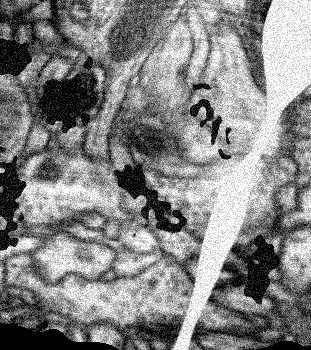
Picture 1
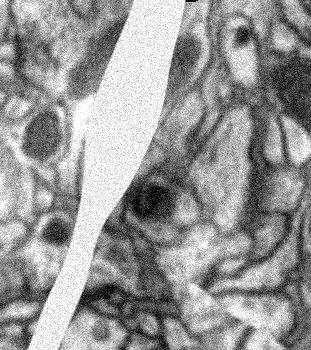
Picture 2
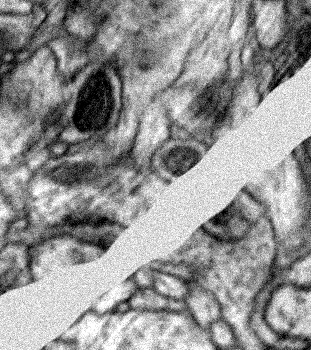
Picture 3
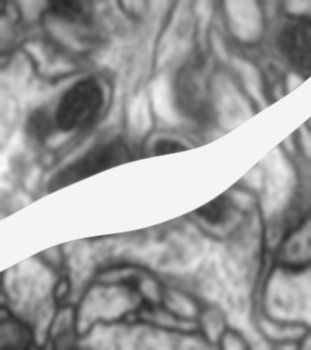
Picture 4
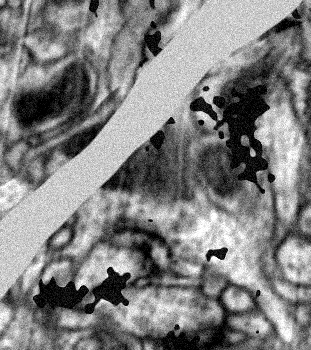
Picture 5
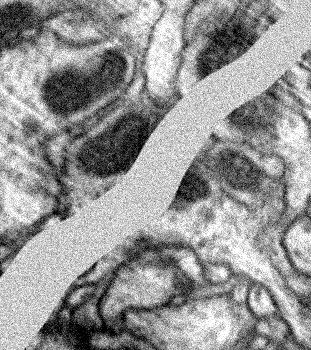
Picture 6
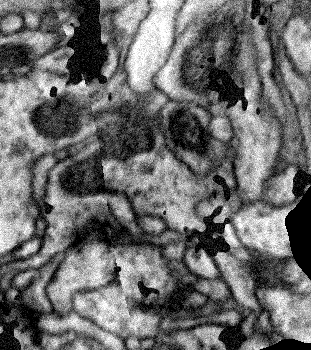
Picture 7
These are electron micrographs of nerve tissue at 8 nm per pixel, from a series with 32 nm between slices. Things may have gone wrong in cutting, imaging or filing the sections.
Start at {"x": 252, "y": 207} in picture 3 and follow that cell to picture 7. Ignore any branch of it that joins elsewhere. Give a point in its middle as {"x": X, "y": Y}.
{"x": 222, "y": 129}

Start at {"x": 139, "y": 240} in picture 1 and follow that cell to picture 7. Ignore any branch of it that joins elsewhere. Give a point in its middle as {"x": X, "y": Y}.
{"x": 153, "y": 227}

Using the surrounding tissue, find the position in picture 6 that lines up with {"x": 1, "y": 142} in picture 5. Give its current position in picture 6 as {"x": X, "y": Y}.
{"x": 35, "y": 134}

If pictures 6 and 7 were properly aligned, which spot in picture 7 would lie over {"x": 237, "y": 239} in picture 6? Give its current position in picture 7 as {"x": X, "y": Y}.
{"x": 176, "y": 197}

